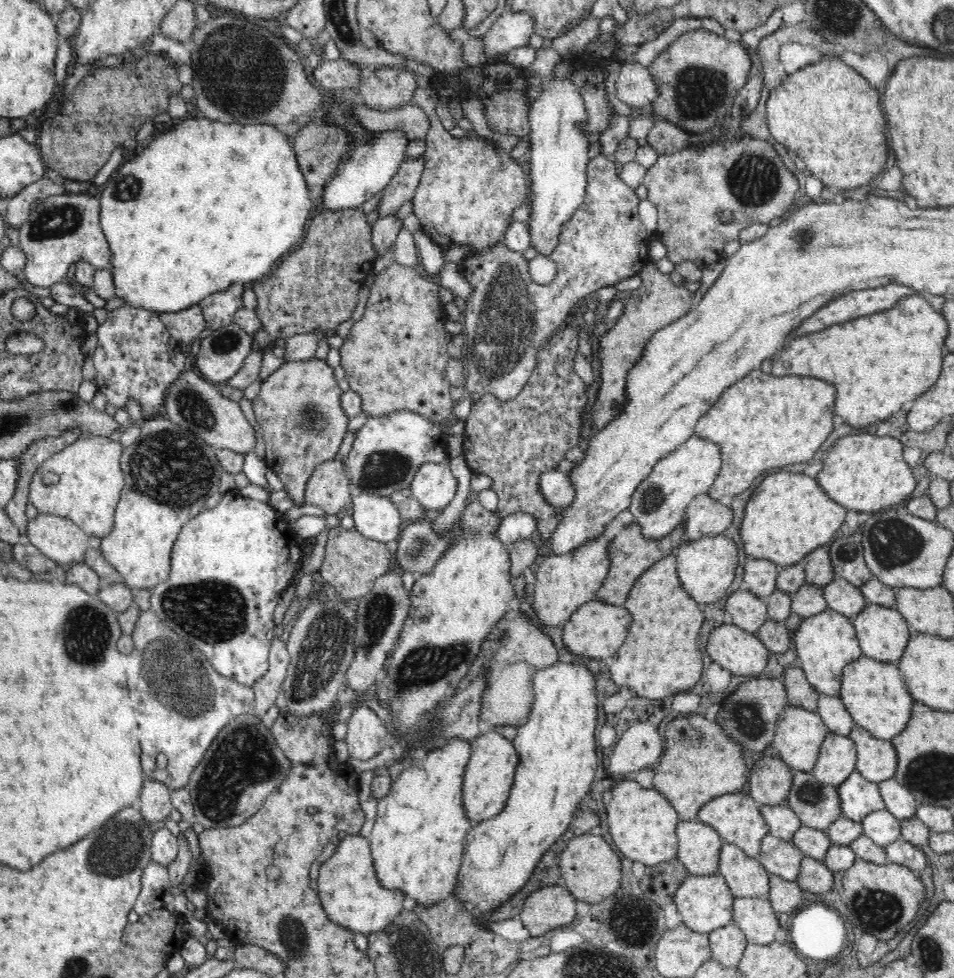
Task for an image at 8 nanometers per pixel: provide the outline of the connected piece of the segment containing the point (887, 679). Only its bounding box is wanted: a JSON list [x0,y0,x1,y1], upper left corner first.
[839,655,915,741]

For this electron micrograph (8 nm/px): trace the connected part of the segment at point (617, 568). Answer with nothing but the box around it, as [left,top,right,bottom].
[596,522,686,606]

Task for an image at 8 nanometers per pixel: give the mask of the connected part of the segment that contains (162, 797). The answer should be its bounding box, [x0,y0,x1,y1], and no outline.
[136,778,173,825]

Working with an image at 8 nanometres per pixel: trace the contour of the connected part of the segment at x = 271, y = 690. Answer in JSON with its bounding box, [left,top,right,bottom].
[251,628,291,717]

